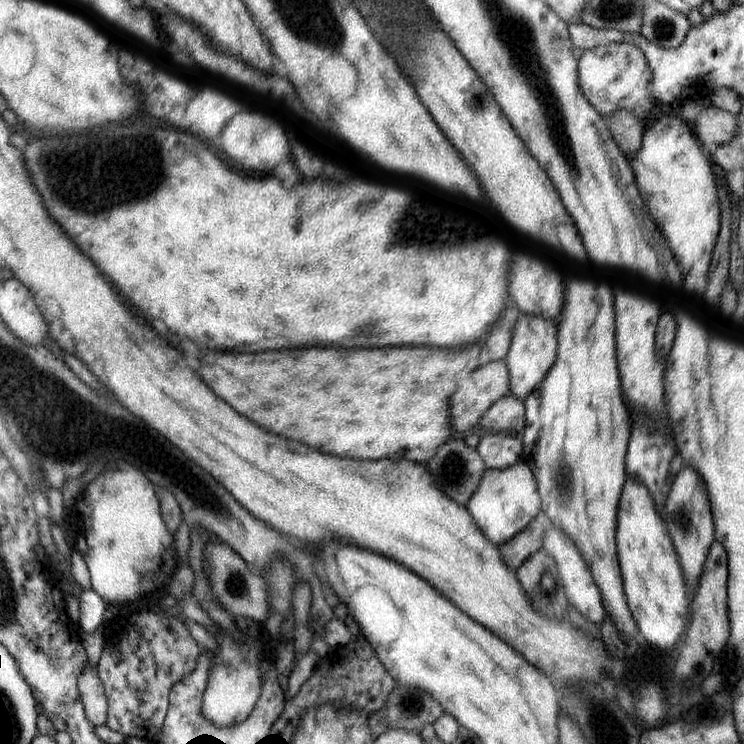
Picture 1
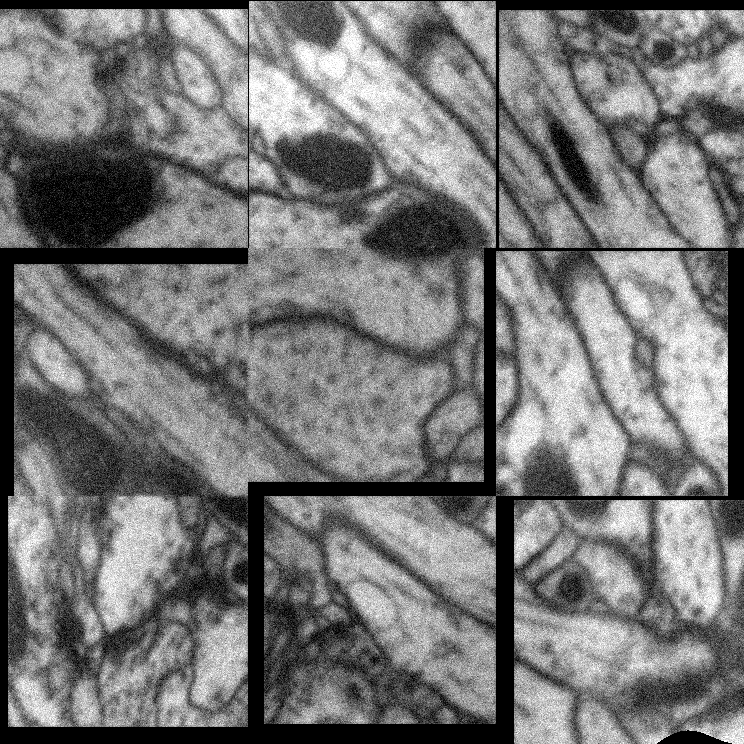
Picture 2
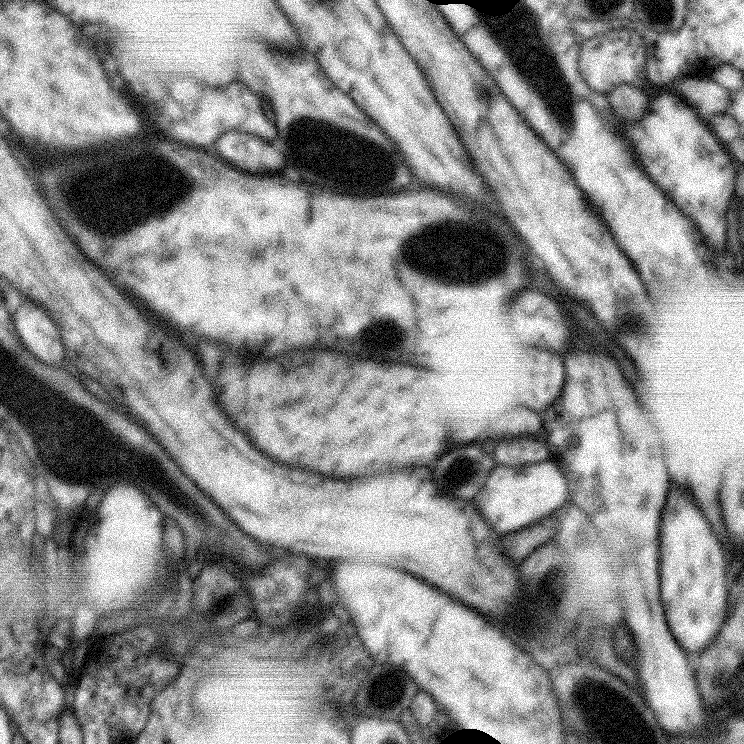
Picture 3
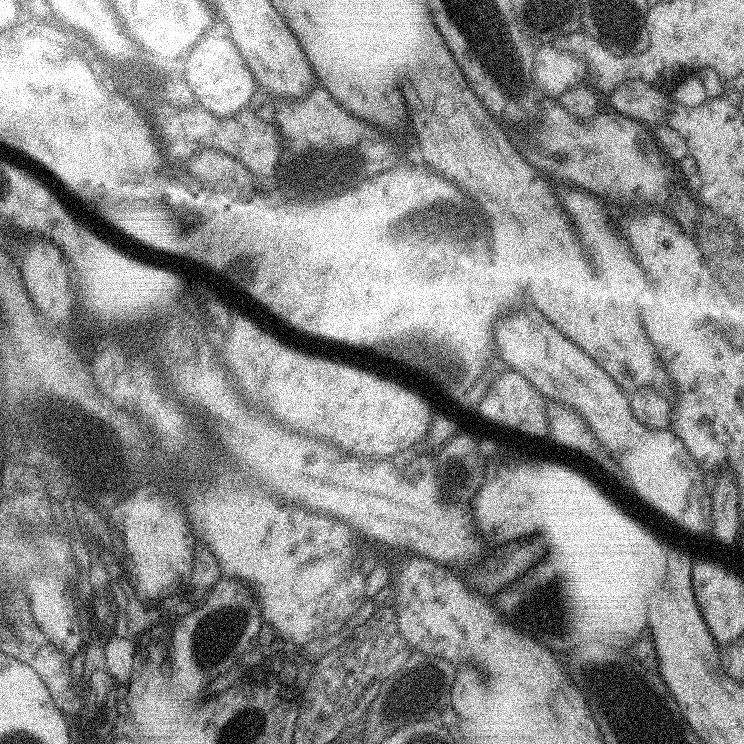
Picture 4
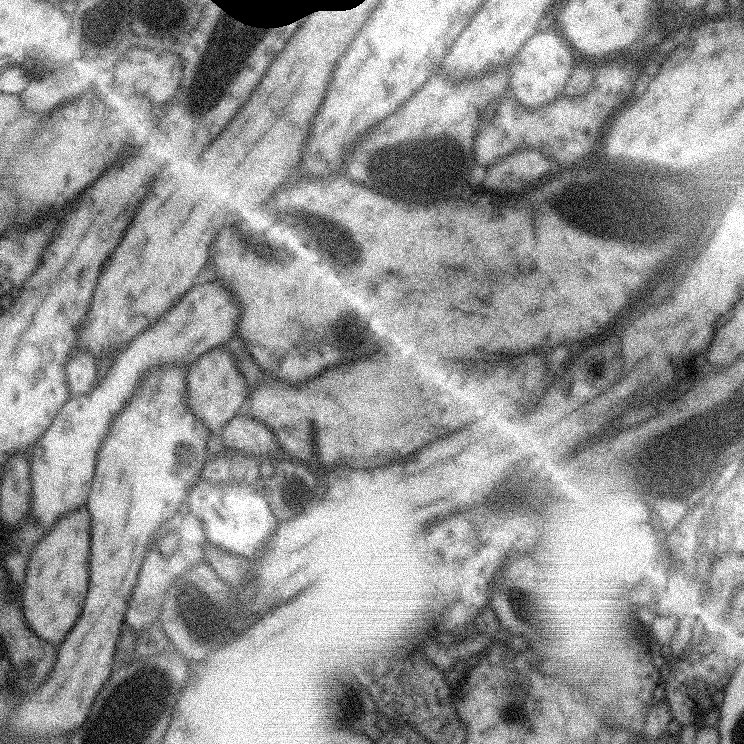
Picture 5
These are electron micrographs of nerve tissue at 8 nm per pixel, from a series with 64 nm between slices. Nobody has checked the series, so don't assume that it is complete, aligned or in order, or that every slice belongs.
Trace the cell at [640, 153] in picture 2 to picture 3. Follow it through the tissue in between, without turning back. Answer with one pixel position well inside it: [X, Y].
[629, 102]

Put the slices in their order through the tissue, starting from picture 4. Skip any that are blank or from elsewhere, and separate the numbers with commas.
4, 5, 3, 1, 2

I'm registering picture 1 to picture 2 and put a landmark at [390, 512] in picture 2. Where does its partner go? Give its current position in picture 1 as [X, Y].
[384, 494]

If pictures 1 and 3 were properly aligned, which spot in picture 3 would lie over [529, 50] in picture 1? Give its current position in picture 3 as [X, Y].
[532, 45]

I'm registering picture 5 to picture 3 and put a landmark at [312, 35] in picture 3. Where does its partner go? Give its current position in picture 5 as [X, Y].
[439, 45]

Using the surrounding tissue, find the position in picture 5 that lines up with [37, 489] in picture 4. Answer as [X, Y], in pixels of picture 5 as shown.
[732, 492]

